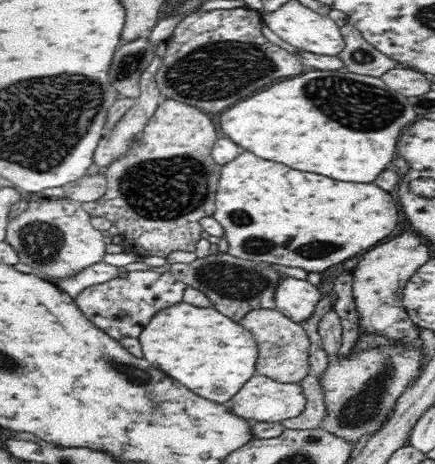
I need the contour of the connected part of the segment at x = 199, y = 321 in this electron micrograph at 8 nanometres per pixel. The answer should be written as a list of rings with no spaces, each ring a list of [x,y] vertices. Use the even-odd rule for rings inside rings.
[[[181,302],[156,313],[138,340],[143,357],[153,367],[181,381],[193,393],[223,403],[256,373],[257,342],[251,332],[237,323],[212,306],[202,308]]]

